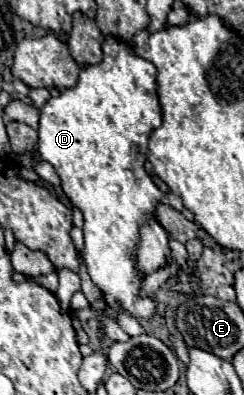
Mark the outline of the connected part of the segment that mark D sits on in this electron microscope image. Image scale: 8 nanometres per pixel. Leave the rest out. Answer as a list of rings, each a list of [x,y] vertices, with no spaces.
[[[110,36],[106,38],[106,42],[102,44],[102,50],[104,50],[104,58],[98,62],[98,64],[90,64],[90,66],[84,66],[82,72],[80,72],[80,80],[74,88],[66,88],[60,92],[58,98],[50,98],[46,102],[44,108],[40,108],[40,126],[38,126],[38,152],[40,152],[40,158],[42,160],[48,160],[50,164],[54,164],[60,180],[62,180],[62,190],[66,192],[66,196],[70,198],[70,202],[74,206],[78,206],[82,212],[84,212],[84,262],[88,266],[88,274],[90,278],[94,280],[94,284],[104,292],[104,300],[108,302],[108,308],[106,312],[116,316],[114,312],[114,302],[122,302],[122,306],[134,316],[134,318],[150,318],[152,312],[154,312],[154,300],[152,298],[140,298],[138,296],[138,284],[142,280],[142,276],[138,276],[136,272],[136,246],[138,246],[138,228],[140,224],[146,220],[146,218],[152,218],[154,216],[154,208],[156,204],[164,198],[164,194],[154,186],[154,182],[150,180],[150,176],[146,174],[144,170],[144,160],[146,160],[146,152],[148,152],[148,138],[150,138],[150,132],[160,128],[162,124],[162,108],[160,108],[160,100],[158,100],[158,82],[156,82],[156,68],[152,62],[140,58],[134,54],[134,50],[118,40],[116,36]]]

